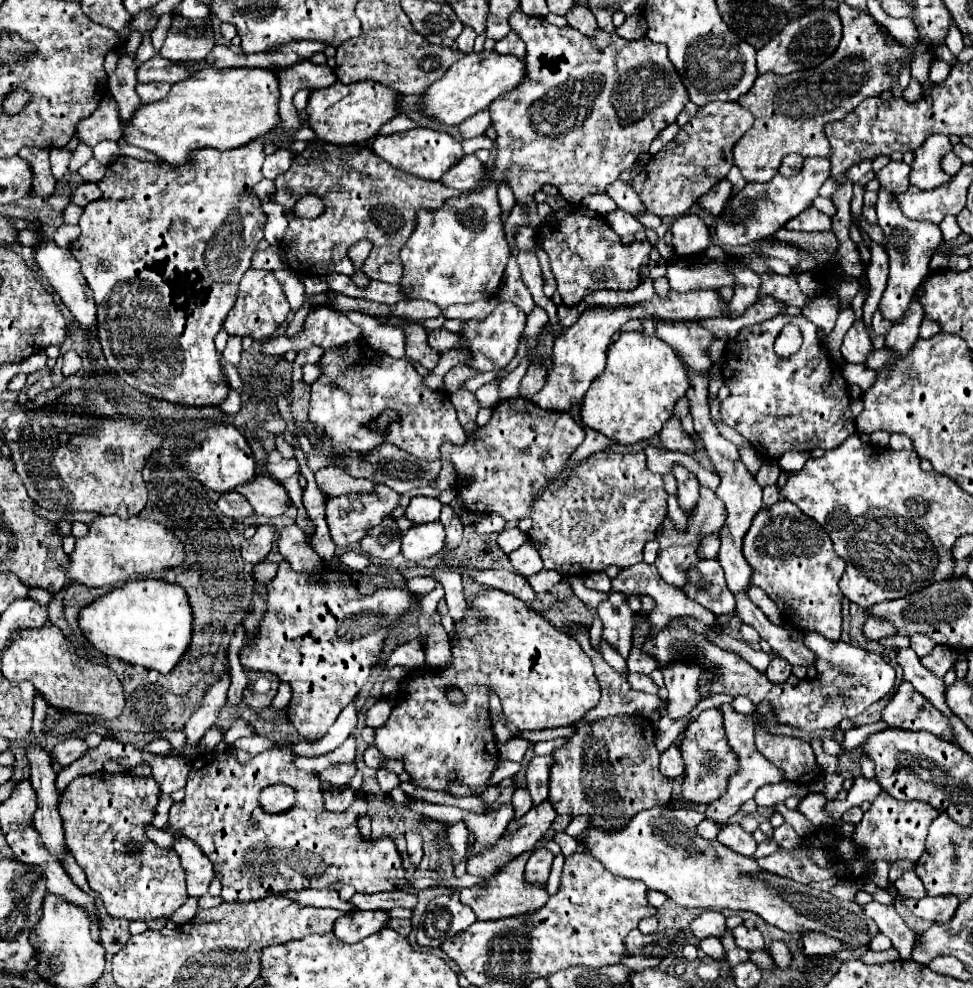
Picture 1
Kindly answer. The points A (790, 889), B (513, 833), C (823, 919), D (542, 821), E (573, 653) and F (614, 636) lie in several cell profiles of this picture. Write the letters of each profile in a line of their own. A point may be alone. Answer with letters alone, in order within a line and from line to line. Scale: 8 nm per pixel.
A C
B D
E
F

